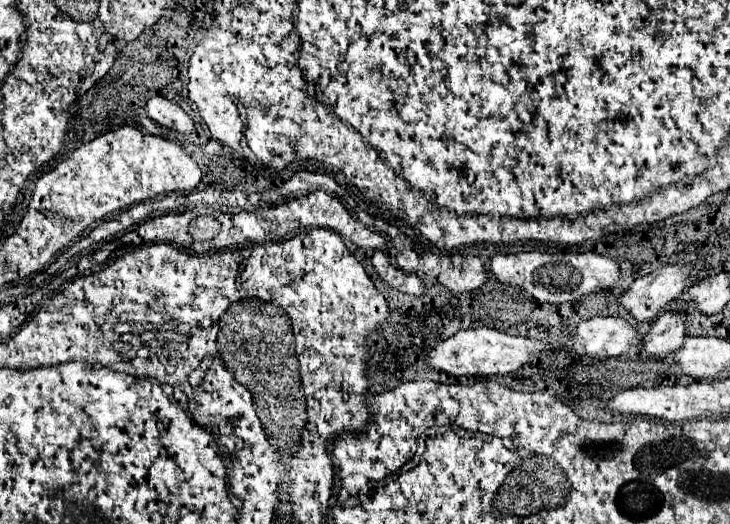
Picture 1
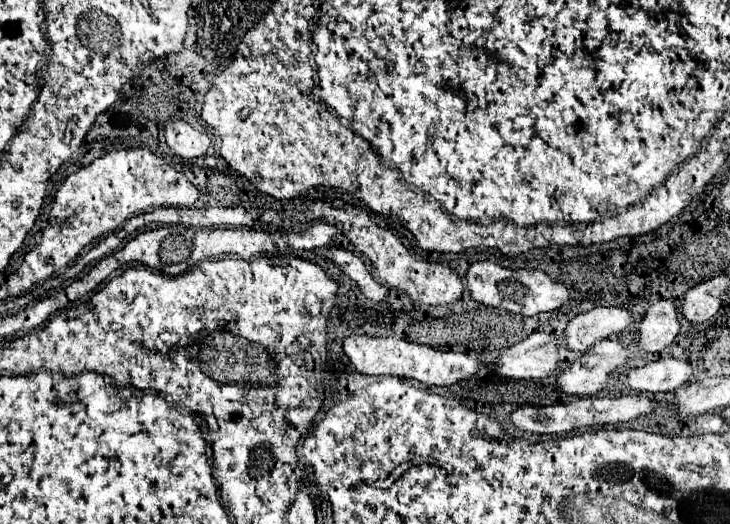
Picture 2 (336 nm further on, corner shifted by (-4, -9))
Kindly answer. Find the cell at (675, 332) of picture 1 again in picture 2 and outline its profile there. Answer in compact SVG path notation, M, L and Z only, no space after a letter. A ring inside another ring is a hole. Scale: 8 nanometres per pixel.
M602 340L584 352L556 378L556 392L564 396L594 396L608 382L608 372L626 364L626 348L616 340Z

